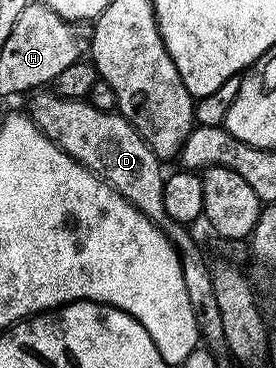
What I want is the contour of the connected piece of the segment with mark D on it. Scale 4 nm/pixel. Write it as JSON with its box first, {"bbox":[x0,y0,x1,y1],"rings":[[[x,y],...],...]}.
{"bbox":[28,92,224,348],"rings":[[[38,92],[28,107],[30,118],[72,160],[87,166],[92,173],[103,178],[124,200],[128,200],[144,217],[152,219],[168,236],[178,251],[180,268],[184,272],[184,284],[188,292],[188,304],[192,304],[192,316],[198,325],[201,341],[207,347],[218,348],[224,343],[224,327],[220,321],[220,307],[216,305],[216,288],[212,288],[211,267],[183,223],[172,220],[164,210],[163,163],[148,148],[148,144],[136,132],[130,121],[117,112],[96,108],[89,100],[68,100],[53,92]]]}

